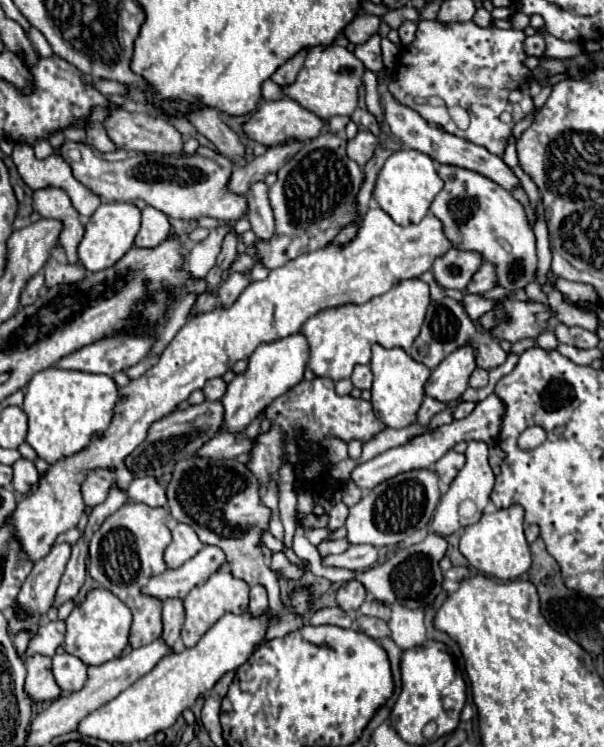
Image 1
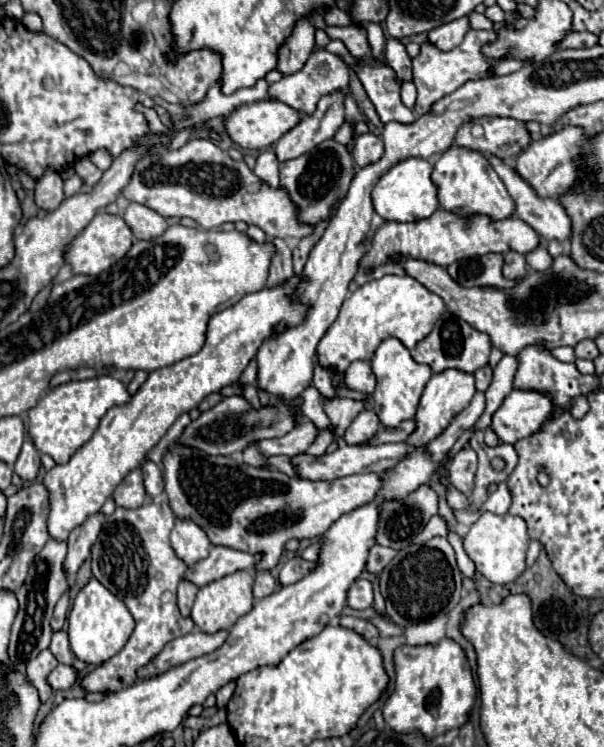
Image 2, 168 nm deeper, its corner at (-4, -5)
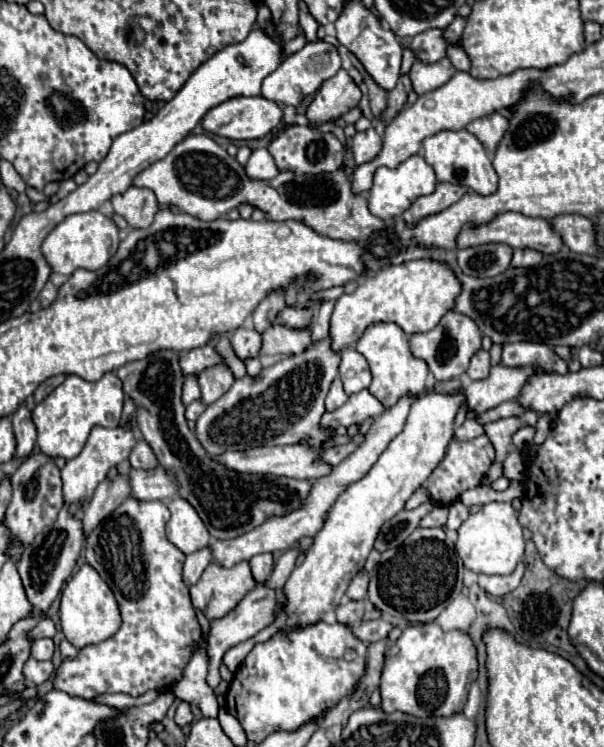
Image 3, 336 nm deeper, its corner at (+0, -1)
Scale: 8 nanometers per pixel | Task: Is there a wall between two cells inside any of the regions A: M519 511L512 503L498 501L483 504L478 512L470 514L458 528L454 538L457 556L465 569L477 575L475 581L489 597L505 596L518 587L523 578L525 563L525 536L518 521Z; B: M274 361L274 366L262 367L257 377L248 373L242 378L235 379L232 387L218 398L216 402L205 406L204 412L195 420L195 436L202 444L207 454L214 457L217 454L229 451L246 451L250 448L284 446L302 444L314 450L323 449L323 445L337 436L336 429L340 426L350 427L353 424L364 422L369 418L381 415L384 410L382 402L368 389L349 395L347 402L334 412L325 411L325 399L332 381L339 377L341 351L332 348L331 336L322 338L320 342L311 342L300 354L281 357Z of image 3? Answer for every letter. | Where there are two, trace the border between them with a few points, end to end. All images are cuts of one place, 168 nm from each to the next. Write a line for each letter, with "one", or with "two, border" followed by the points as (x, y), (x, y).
A: two, border (521, 562), (510, 573), (480, 573), (477, 575)
B: two, border (325, 411), (320, 422), (324, 426), (335, 429)

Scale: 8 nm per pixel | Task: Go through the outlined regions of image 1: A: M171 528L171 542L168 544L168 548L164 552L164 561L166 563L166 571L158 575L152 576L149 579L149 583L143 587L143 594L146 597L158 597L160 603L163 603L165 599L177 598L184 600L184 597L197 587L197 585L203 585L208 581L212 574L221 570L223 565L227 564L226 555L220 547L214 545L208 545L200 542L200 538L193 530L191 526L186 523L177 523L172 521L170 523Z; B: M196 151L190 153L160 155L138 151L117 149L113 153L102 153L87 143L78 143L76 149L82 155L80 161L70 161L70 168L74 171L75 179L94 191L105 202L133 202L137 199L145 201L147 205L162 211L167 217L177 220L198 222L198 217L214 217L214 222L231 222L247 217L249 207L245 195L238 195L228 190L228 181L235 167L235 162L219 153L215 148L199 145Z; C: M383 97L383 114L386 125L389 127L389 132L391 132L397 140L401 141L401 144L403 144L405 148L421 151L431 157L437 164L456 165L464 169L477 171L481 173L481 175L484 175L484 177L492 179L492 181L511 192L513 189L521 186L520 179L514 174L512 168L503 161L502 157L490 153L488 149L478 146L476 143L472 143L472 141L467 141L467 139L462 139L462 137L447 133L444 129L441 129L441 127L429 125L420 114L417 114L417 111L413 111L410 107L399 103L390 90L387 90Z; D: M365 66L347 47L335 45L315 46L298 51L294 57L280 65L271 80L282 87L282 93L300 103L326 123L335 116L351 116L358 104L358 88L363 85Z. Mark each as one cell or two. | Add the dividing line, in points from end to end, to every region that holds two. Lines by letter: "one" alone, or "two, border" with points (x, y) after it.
A: two, border (205, 544), (196, 554), (177, 567), (167, 568)
B: one
C: one
D: two, border (307, 48), (303, 64), (293, 81), (281, 86)

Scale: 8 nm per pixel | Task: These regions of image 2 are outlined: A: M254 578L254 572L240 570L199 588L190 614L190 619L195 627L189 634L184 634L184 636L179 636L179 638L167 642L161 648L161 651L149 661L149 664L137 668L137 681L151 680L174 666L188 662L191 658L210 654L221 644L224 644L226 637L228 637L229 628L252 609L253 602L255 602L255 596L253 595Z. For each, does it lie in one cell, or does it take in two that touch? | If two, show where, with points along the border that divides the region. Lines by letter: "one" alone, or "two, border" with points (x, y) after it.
A: two, border (195, 627), (206, 633), (220, 630), (227, 631)

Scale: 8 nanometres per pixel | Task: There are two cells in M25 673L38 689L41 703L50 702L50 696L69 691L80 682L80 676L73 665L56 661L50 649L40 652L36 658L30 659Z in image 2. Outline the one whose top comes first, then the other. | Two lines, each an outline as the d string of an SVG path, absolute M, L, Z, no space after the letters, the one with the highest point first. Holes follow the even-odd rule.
M50 649L40 652L36 658L30 659L25 673L29 675L29 680L34 683L38 689L41 703L50 702L48 698L55 696L53 688L48 684L48 675L58 666L56 657L53 656Z
M58 663L58 666L48 675L48 684L53 688L54 694L58 695L69 691L80 682L80 676L73 665Z

